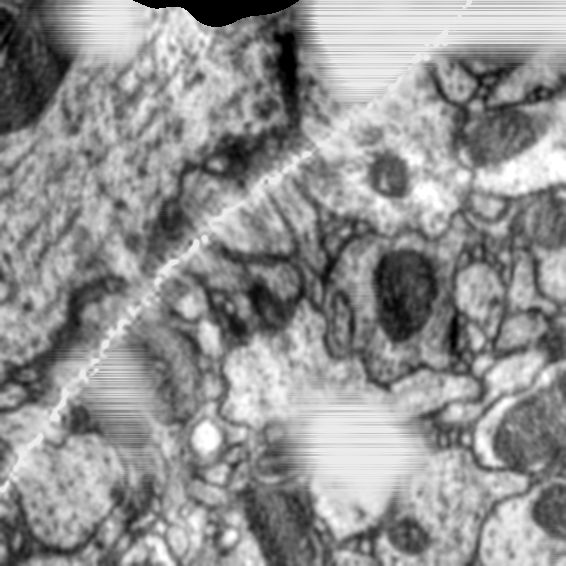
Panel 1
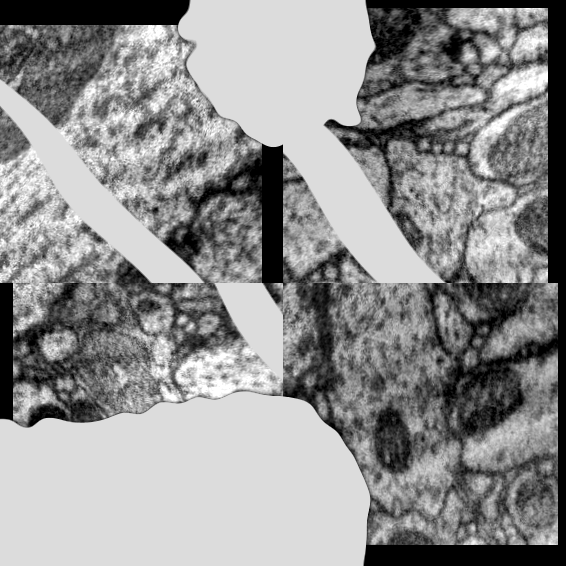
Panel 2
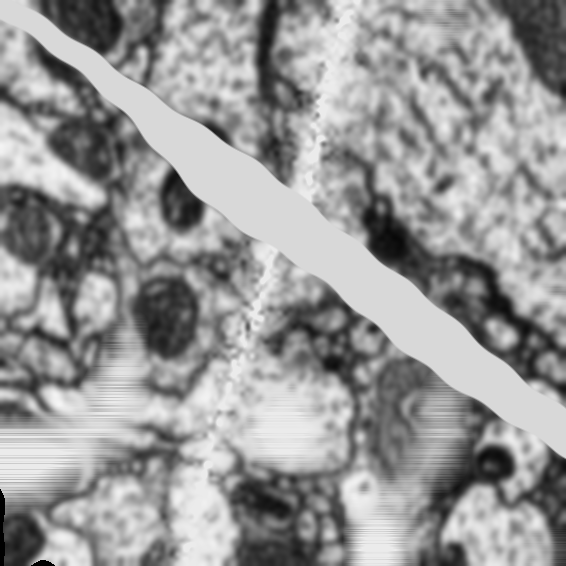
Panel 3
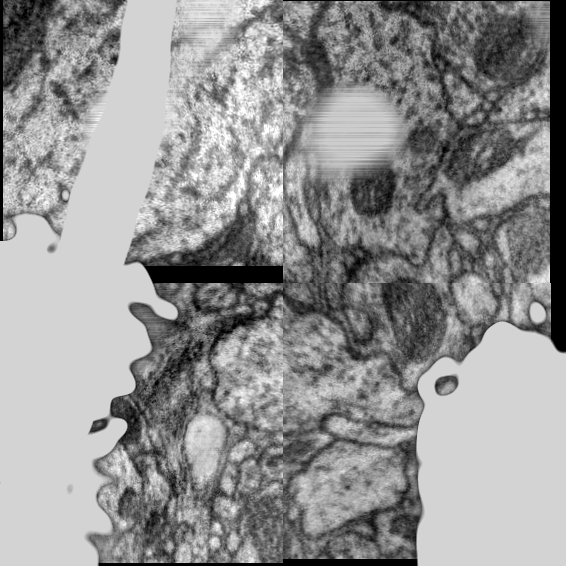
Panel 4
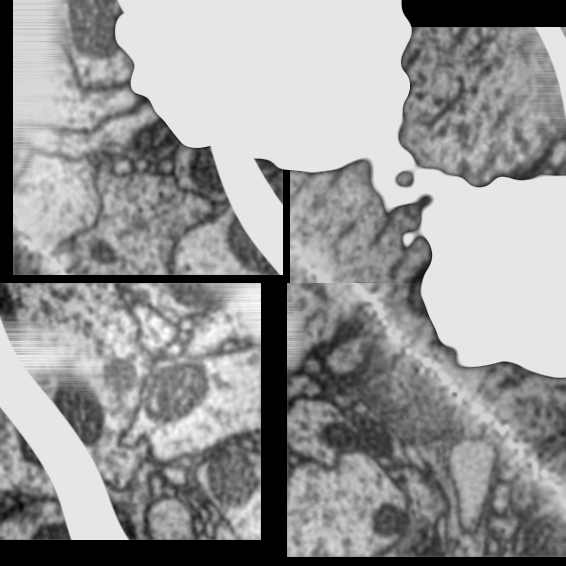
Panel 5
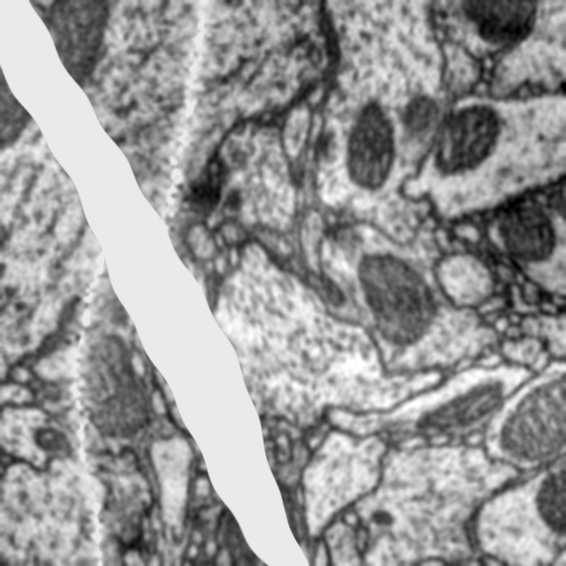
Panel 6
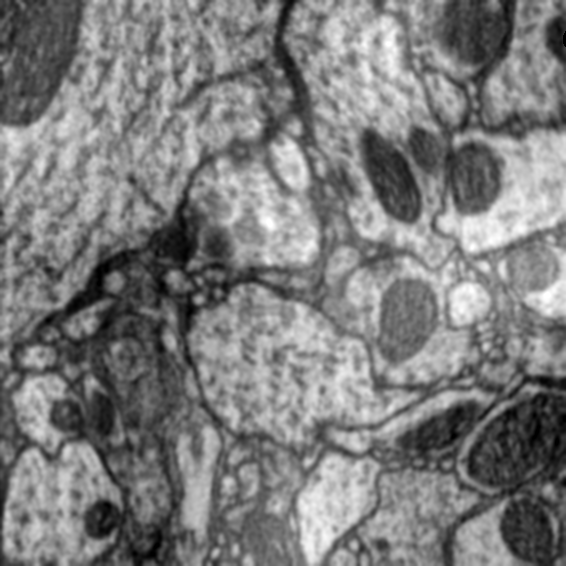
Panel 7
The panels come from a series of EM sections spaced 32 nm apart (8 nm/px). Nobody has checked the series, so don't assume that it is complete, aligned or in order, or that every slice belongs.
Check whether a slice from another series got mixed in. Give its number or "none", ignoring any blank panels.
none

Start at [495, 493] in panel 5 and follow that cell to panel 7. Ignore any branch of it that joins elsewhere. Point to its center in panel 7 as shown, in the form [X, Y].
[230, 485]

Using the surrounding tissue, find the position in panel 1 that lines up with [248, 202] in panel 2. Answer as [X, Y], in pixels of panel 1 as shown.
[228, 185]

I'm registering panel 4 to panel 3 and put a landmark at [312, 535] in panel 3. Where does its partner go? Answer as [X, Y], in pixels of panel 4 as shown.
[239, 486]

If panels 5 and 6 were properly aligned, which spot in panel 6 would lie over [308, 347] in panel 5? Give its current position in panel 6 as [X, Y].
[11, 357]

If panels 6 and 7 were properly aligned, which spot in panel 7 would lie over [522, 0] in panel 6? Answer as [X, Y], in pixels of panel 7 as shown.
[499, 18]

